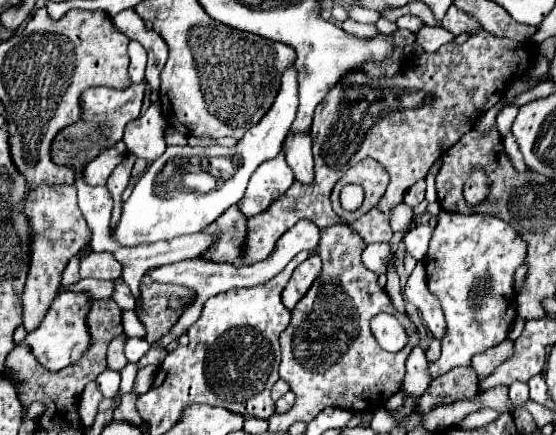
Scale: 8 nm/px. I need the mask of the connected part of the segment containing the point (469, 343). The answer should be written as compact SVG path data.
M447 211L439 213L437 227L433 231L429 253L425 259L425 269L427 269L427 287L441 301L447 319L447 335L441 341L439 361L429 365L433 377L441 377L453 367L469 367L473 355L483 353L505 341L507 331L517 315L513 273L525 261L525 255L527 255L527 243L523 243L523 239L511 225L507 225L495 215L479 215L479 213L459 215Z

